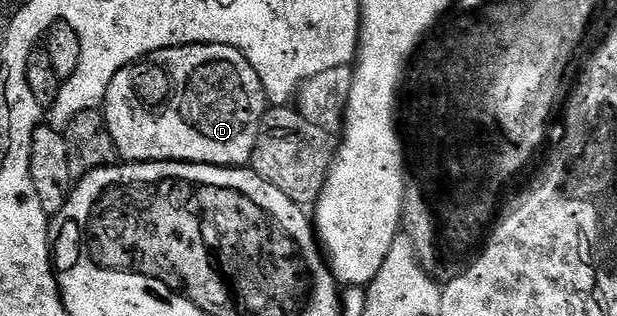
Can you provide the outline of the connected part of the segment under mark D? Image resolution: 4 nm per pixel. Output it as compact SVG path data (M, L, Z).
M186 44L180 48L166 48L157 50L136 60L134 64L128 64L113 78L113 82L105 85L101 111L109 134L115 143L115 151L124 161L142 162L145 160L181 160L188 164L222 164L224 166L243 166L247 159L257 152L259 133L263 123L263 116L269 111L269 101L265 90L261 86L261 78L253 66L249 66L247 59L233 46L221 46L220 44Z

